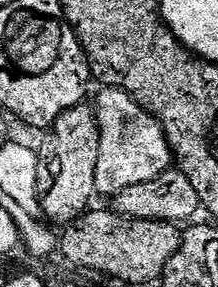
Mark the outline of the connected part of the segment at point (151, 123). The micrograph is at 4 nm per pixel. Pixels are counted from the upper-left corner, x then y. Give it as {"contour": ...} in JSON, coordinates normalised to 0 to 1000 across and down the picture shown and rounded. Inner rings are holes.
{"contour":[[[482,303],[459,317],[468,324],[436,348],[463,460],[436,638],[459,683],[514,693],[546,666],[619,652],[619,638],[674,638],[674,624],[711,624],[780,585],[784,523],[775,488],[757,477],[757,446],[615,345],[610,328],[514,303]]]}

